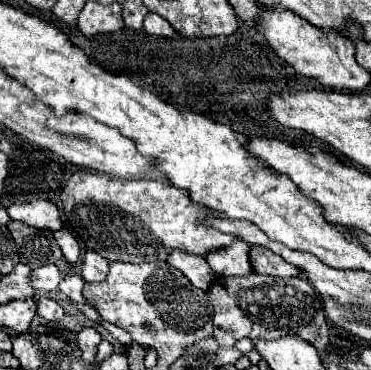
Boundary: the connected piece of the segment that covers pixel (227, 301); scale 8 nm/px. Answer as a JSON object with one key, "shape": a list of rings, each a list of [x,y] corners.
{"shape":[[[248,274],[248,278],[216,278],[206,294],[210,304],[214,306],[214,338],[220,348],[230,348],[242,338],[272,340],[284,334],[296,334],[316,350],[324,350],[328,346],[328,324],[322,300],[304,278],[274,278],[262,274]]]}

